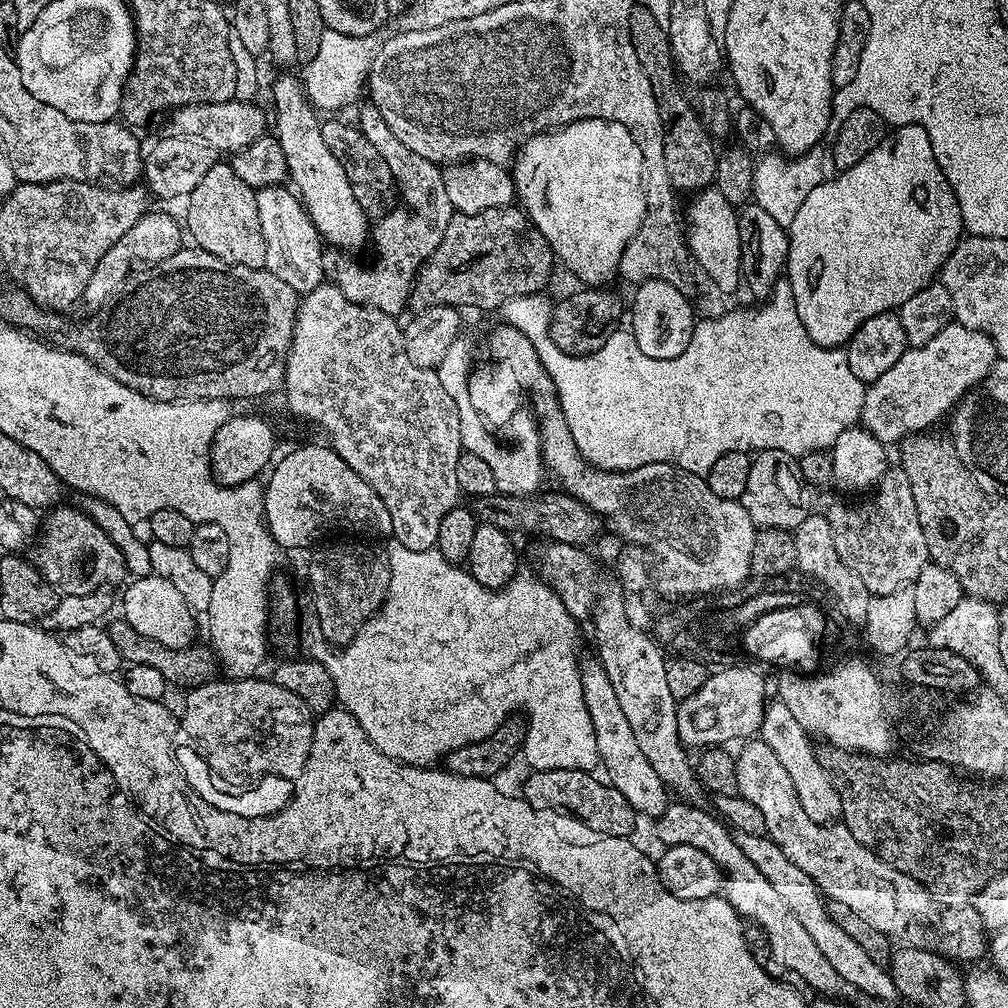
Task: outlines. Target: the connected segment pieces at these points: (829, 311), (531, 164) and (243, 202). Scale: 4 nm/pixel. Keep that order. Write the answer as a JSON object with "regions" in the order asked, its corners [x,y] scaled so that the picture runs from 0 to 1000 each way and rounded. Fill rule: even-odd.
{"regions":[[[[910,123],[886,126],[851,165],[843,165],[832,172],[830,179],[819,177],[792,204],[782,232],[782,260],[780,277],[788,288],[792,315],[800,323],[800,331],[816,345],[833,345],[861,315],[867,312],[891,308],[911,288],[926,281],[934,273],[937,261],[954,237],[956,221],[938,181],[938,173],[927,157],[919,129]]],[[[574,119],[568,123],[562,123],[555,129],[547,131],[536,131],[532,135],[526,135],[517,142],[510,158],[506,163],[508,180],[512,186],[512,198],[518,207],[521,215],[526,219],[527,225],[534,227],[542,236],[542,240],[548,245],[548,253],[553,259],[556,258],[576,278],[579,284],[603,284],[607,277],[612,277],[615,258],[619,254],[621,244],[629,232],[637,224],[637,216],[640,215],[640,196],[642,194],[641,180],[639,177],[639,162],[637,161],[637,151],[633,148],[633,143],[617,125],[617,121],[605,121],[604,119]]],[[[215,161],[212,165],[208,165],[207,171],[200,176],[200,181],[196,181],[196,185],[192,185],[192,188],[185,195],[185,203],[187,202],[187,222],[185,218],[185,230],[190,233],[189,241],[193,245],[204,248],[208,252],[212,252],[212,256],[220,256],[220,260],[228,260],[232,264],[244,264],[245,266],[262,266],[264,260],[264,236],[260,236],[260,220],[256,216],[256,200],[254,199],[255,188],[244,185],[244,181],[240,181],[240,177],[236,177],[236,173],[232,173],[229,162]]]]}

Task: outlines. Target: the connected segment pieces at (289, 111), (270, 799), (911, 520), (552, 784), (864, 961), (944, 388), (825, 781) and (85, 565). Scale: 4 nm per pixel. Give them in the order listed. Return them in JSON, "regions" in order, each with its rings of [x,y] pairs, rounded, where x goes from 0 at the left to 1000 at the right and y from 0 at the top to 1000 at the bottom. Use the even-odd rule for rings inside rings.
{"regions":[[[[290,75],[276,76],[270,83],[270,103],[274,106],[272,134],[278,140],[286,161],[286,174],[318,235],[333,246],[364,243],[367,238],[366,211],[357,208],[339,161],[327,153],[327,145],[323,145],[319,138],[319,119],[313,116],[314,108],[303,91],[303,84]]],[[[174,732],[173,741],[175,744],[175,755],[185,768],[185,776],[194,787],[208,800],[216,800],[216,804],[224,804],[228,808],[237,810],[268,810],[272,806],[277,806],[287,794],[290,793],[296,778],[292,772],[266,772],[262,776],[254,776],[252,772],[244,776],[230,776],[226,772],[216,772],[214,764],[208,764],[202,760],[202,756],[190,746],[192,732]]],[[[896,466],[878,468],[864,491],[857,495],[861,494],[854,500],[825,500],[819,511],[823,526],[827,526],[831,554],[855,573],[861,587],[878,591],[908,579],[911,569],[923,559],[919,530],[915,518],[911,518],[903,474]]],[[[531,764],[525,765],[524,775],[520,778],[518,793],[530,804],[539,806],[557,806],[563,810],[567,810],[570,813],[576,813],[585,823],[593,823],[597,827],[606,829],[626,830],[627,820],[633,813],[633,807],[617,792],[617,788],[612,782],[608,782],[606,777],[594,774],[587,770],[586,765],[577,764]]],[[[730,825],[729,830],[732,839],[736,839],[736,847],[740,847],[740,851],[744,851],[748,859],[752,859],[756,871],[760,871],[760,875],[768,879],[768,887],[772,887],[772,891],[780,895],[784,907],[788,907],[788,911],[796,915],[800,927],[808,931],[808,938],[815,942],[819,954],[823,954],[823,958],[827,958],[827,962],[835,966],[838,977],[842,981],[853,980],[849,982],[856,987],[866,988],[868,992],[888,993],[891,985],[885,973],[884,963],[878,957],[866,954],[863,946],[859,946],[859,942],[855,942],[855,938],[851,938],[851,935],[847,935],[847,931],[843,931],[843,927],[835,923],[823,901],[821,905],[819,890],[804,871],[804,867],[800,867],[800,863],[792,863],[792,859],[788,859],[788,855],[784,855],[784,851],[780,851],[780,847],[776,847],[774,840],[762,832],[761,828],[745,829],[739,825]]],[[[947,319],[939,321],[919,343],[902,344],[901,348],[895,351],[895,355],[891,355],[891,359],[887,359],[887,363],[883,363],[883,367],[875,371],[875,375],[860,382],[853,412],[856,425],[879,442],[889,442],[901,433],[920,430],[924,426],[921,424],[931,420],[937,412],[939,414],[949,404],[947,401],[967,381],[968,384],[975,382],[980,368],[988,362],[989,356],[986,339],[978,330],[967,329]]],[[[766,697],[759,701],[758,715],[752,727],[753,733],[757,734],[760,740],[764,740],[768,748],[772,748],[772,756],[776,756],[780,768],[784,768],[784,776],[788,784],[792,784],[792,796],[796,796],[796,804],[800,804],[800,809],[808,812],[808,815],[813,817],[832,814],[835,792],[831,792],[831,784],[827,784],[827,776],[821,771],[819,764],[815,764],[807,735],[802,727],[796,724],[796,720],[792,720],[788,708],[784,708],[784,704],[780,704],[778,698]]],[[[57,502],[47,509],[42,520],[42,535],[35,541],[34,559],[46,577],[50,577],[61,591],[98,587],[111,581],[107,579],[122,580],[129,562],[123,557],[121,546],[117,546],[117,542],[109,538],[105,526],[78,503],[63,503]]]]}

